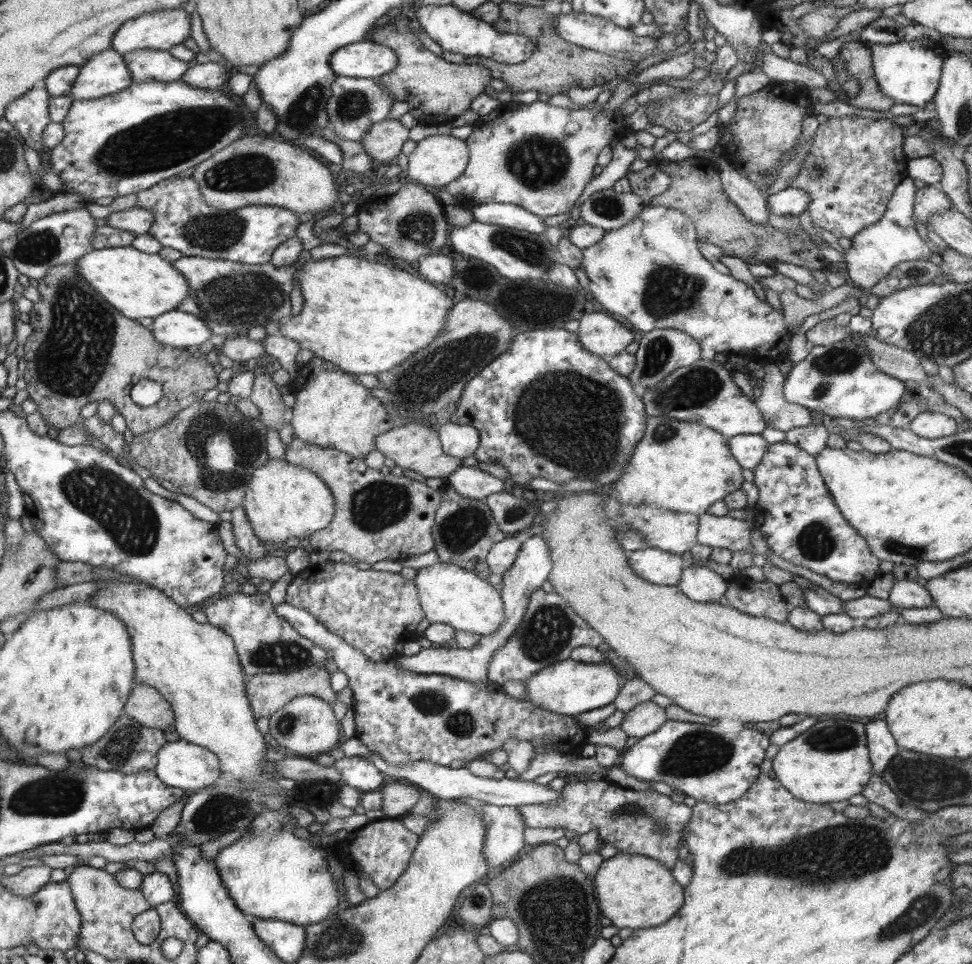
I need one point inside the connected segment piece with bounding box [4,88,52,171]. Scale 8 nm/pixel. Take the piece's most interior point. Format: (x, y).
(28, 114)

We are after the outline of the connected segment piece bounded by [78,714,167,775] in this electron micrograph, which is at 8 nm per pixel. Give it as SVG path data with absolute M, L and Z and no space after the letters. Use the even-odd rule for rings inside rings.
M125 714L117 718L117 723L97 743L78 749L84 765L97 767L100 770L120 771L126 775L157 769L157 754L166 745L166 736L162 730L144 727L135 719Z

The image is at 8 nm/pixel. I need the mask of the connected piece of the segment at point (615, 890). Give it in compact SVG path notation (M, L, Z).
M617 854L603 859L592 881L602 914L619 929L660 926L668 922L684 904L685 887L676 882L671 869L641 854Z

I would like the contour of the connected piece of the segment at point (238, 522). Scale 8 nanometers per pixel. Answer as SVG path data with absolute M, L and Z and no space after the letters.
M238 507L238 509L232 511L232 514L230 522L232 523L232 530L235 536L234 544L236 548L240 549L245 560L256 560L269 553L277 553L265 543L262 543L260 538L254 534L253 526L250 524L248 515L243 507Z

